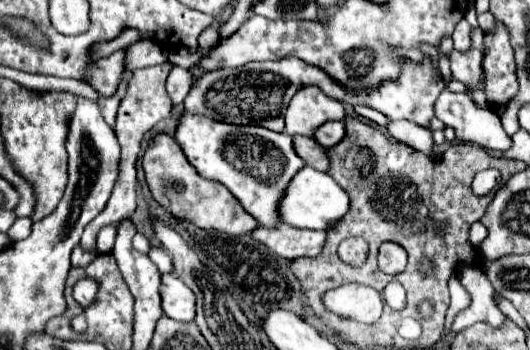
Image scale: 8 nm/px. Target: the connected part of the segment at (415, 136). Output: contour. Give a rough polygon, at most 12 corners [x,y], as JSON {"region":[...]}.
{"region":[[390,122],[386,130],[398,142],[432,156],[430,130],[414,122]]}

